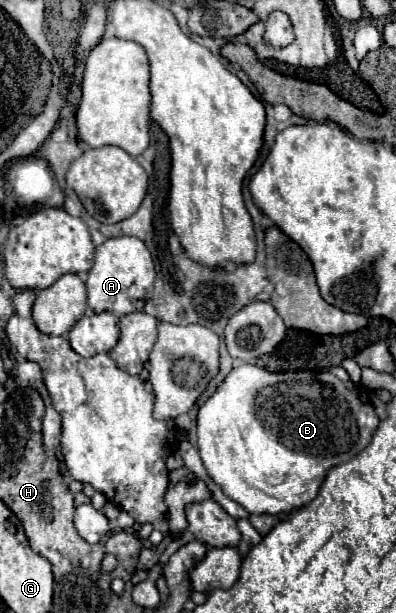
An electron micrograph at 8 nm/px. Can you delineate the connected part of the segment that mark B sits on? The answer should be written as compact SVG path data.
M242 364L234 368L200 406L196 422L202 462L208 476L222 488L222 492L250 514L280 514L312 502L324 482L326 470L352 460L364 450L380 420L362 386L350 380L342 382L328 370L270 372L256 364Z

